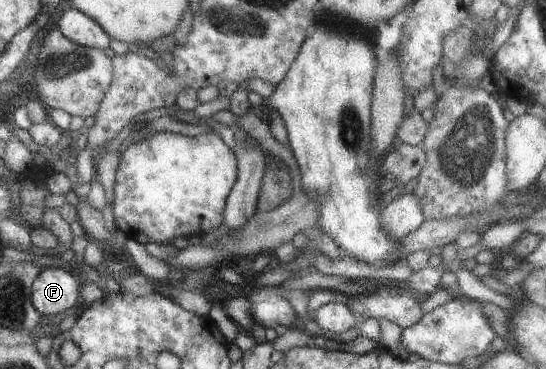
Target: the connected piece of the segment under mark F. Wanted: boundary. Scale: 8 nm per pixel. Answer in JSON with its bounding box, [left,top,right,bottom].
[31,266,80,318]

